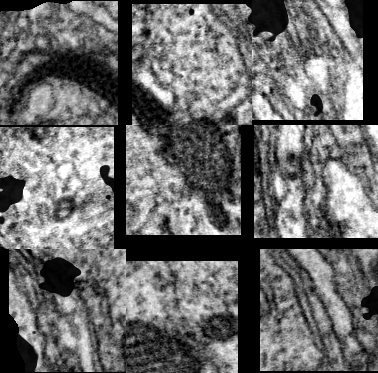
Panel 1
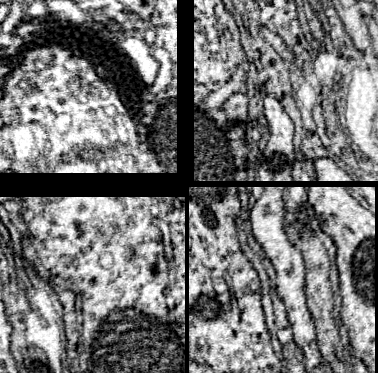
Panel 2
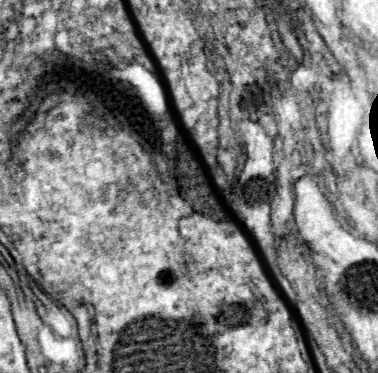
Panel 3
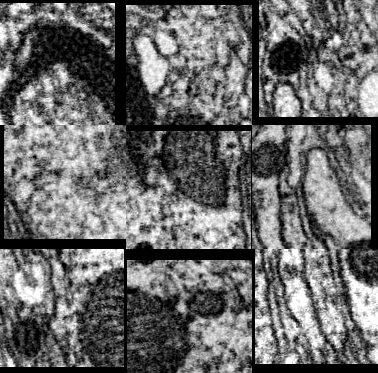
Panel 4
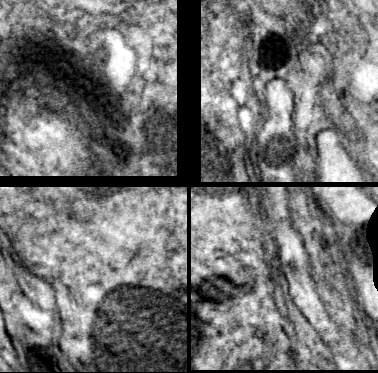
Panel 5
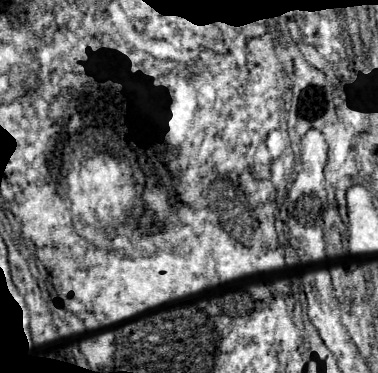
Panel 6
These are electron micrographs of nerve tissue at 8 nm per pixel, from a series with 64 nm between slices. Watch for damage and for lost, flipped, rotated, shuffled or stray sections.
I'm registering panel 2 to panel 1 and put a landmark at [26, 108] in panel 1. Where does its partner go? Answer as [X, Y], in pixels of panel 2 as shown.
[24, 66]

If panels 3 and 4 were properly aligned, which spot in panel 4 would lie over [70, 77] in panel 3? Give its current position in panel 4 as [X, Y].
[64, 36]

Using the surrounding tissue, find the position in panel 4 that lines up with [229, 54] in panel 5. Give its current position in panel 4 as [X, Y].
[237, 65]

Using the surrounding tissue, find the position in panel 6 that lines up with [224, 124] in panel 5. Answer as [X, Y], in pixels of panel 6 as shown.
[256, 177]

